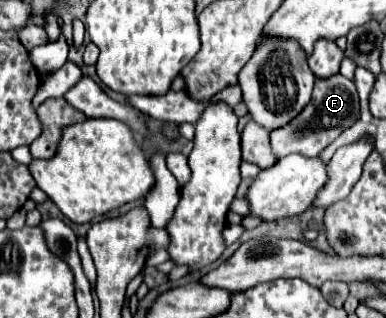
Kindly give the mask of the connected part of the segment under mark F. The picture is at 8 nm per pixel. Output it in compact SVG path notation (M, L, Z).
M341 73L327 79L317 79L311 101L303 107L303 113L295 121L283 125L283 129L271 131L271 149L277 159L299 153L303 157L317 157L329 143L333 143L343 129L351 127L359 119L359 97L355 83Z

